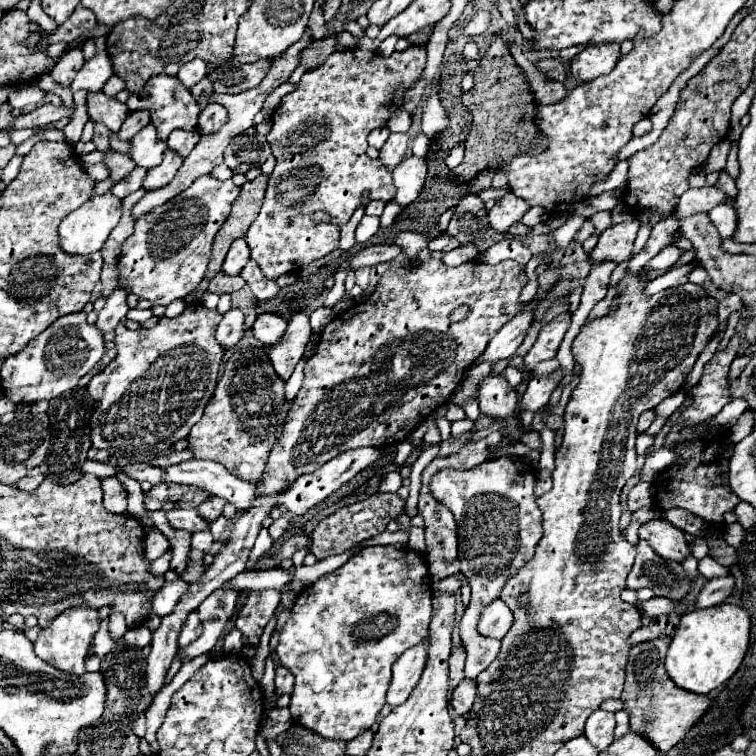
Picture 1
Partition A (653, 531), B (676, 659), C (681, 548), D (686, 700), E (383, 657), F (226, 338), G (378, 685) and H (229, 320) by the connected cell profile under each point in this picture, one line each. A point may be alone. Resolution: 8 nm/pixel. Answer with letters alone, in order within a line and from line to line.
A C
B
D
E G
F H

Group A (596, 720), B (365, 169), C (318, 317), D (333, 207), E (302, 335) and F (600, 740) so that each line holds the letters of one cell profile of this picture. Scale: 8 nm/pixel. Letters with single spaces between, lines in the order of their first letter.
A F
B D
C
E

